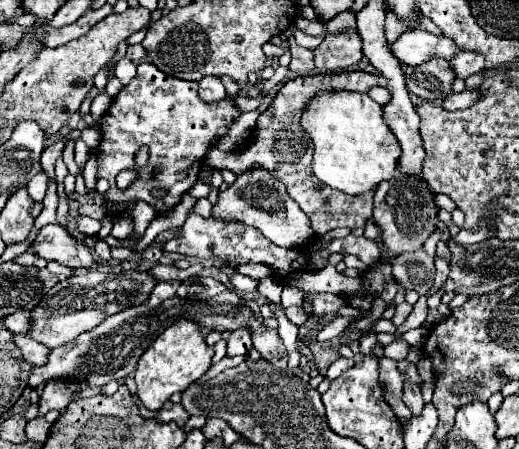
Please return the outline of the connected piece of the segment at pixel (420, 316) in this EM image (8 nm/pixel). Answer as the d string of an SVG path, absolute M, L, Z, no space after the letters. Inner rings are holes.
M424 295L424 297L420 297L418 301L416 301L416 305L414 305L414 309L412 309L412 313L410 313L410 317L398 327L398 335L400 333L404 333L404 331L408 331L408 329L412 329L412 327L420 327L424 321L426 321L428 315L428 306L427 306L428 297Z

